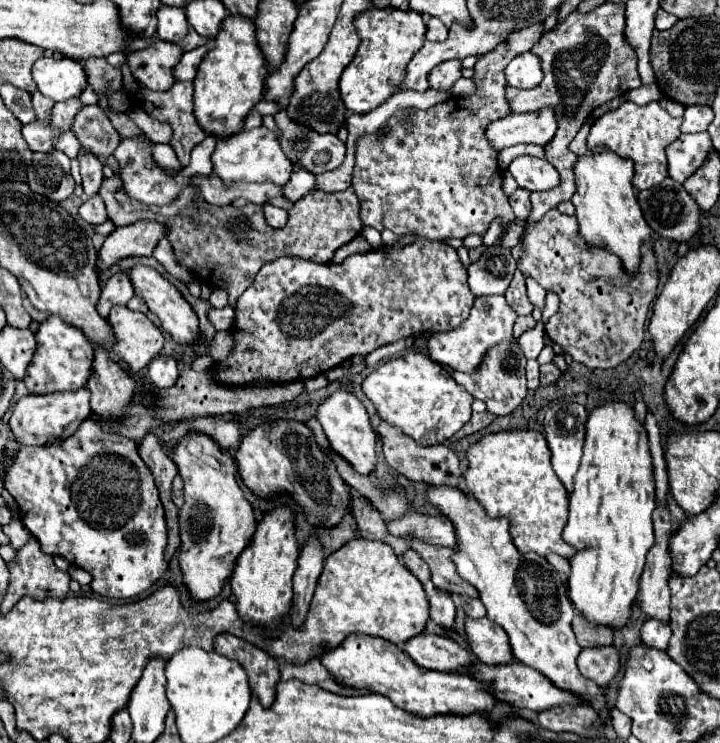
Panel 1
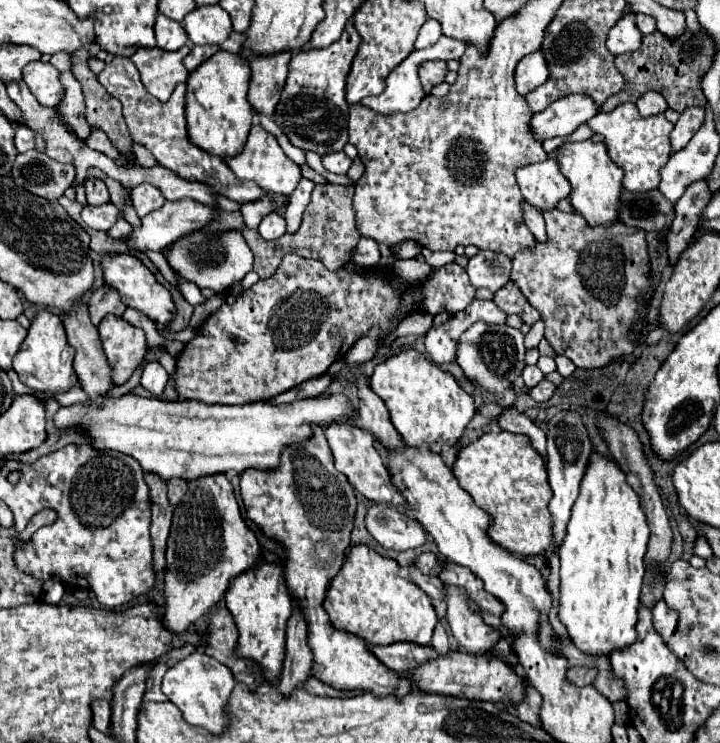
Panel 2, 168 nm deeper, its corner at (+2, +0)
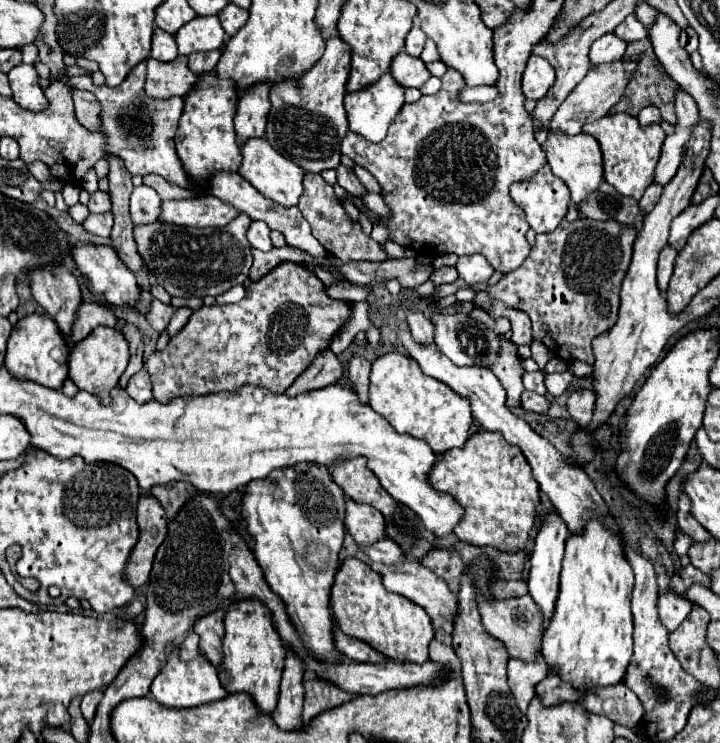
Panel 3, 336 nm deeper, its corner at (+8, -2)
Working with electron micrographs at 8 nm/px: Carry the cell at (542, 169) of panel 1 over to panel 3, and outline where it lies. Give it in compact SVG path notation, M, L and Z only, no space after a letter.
M544 165L532 179L512 183L512 201L526 213L526 221L536 233L548 233L564 219L570 203L570 191L562 179L554 177L550 167Z

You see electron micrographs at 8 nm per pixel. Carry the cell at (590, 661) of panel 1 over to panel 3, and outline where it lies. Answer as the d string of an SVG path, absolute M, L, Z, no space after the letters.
M550 675L536 685L536 695L540 695L544 705L556 705L558 701L576 701L580 693L570 683L564 683L558 675Z

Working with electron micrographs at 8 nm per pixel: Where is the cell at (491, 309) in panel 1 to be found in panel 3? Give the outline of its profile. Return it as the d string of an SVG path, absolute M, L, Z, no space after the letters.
M408 309L408 317L406 317L408 325L410 325L410 331L412 331L412 337L418 341L418 343L434 343L434 327L432 327L432 321L428 321L418 309Z

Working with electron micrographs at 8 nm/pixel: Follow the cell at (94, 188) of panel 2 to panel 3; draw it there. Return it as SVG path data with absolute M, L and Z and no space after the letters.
M98 189L96 193L90 195L88 209L90 209L90 213L106 213L106 211L110 211L110 195Z

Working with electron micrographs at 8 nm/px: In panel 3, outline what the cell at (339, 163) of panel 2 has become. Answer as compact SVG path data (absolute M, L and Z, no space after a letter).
M340 163L340 167L336 167L336 173L338 173L338 183L340 183L348 193L352 193L354 197L362 197L362 195L366 193L366 189L360 185L360 181L358 181L358 177L354 175L352 169L348 169L346 165Z

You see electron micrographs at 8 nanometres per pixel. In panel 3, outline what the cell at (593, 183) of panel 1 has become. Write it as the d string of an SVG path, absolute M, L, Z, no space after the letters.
M550 131L548 141L542 145L542 151L548 157L548 165L550 165L552 173L568 185L568 189L572 193L572 203L576 207L580 207L580 203L584 203L584 199L588 199L588 195L598 191L600 183L604 181L602 153L600 153L596 139L588 133L578 133L578 135L568 137L568 135L560 135L556 131Z

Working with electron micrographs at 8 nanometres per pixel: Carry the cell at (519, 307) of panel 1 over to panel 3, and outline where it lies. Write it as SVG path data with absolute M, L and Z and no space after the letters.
M492 303L492 317L506 317L512 323L512 343L530 345L530 319L524 311L516 311L514 307L504 307L502 303Z

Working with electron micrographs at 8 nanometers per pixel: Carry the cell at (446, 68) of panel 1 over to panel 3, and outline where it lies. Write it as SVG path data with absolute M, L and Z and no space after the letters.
M404 51L394 57L390 73L402 87L422 87L430 79L426 63L420 57L410 57Z

